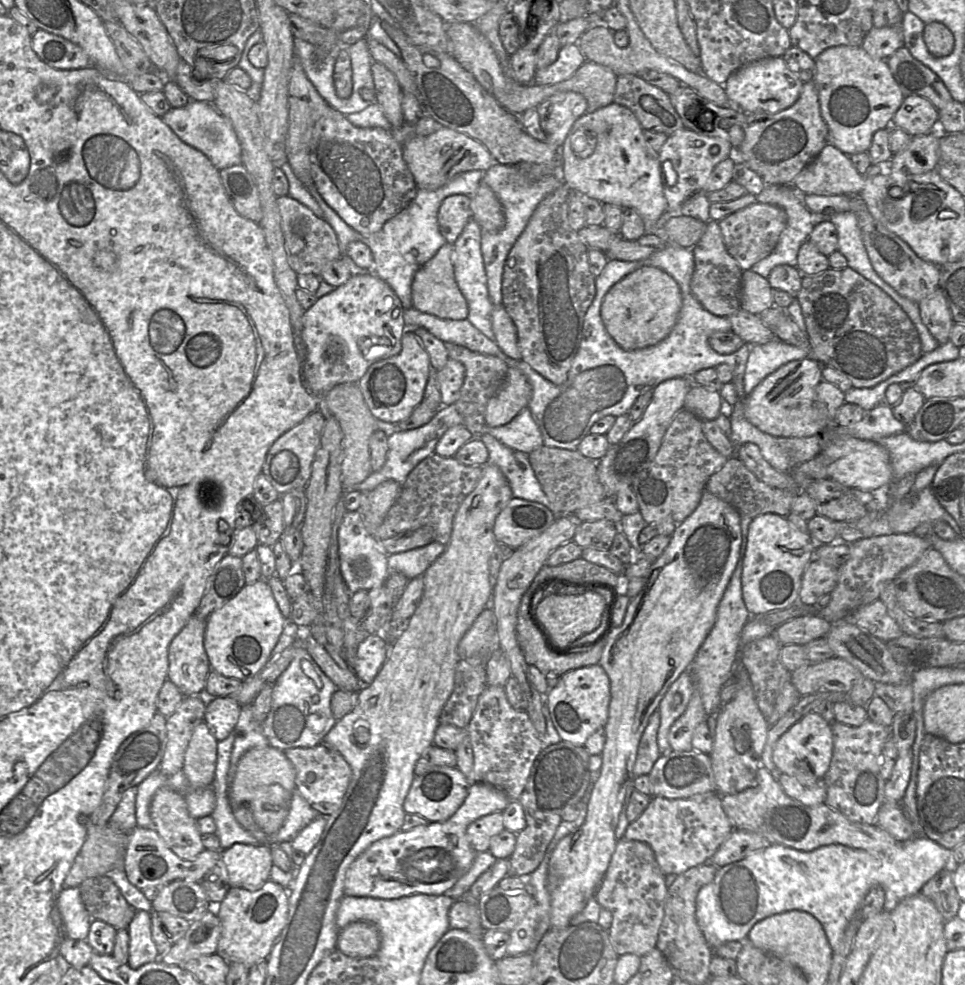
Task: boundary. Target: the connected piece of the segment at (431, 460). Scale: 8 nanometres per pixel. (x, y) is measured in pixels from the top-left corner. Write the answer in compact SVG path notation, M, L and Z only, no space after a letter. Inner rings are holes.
M433 453L422 460L401 485L400 493L382 524L375 531L378 541L422 526L434 529L434 540L447 545L455 514L465 497L475 488L482 475L482 466L466 466L455 457L443 457Z

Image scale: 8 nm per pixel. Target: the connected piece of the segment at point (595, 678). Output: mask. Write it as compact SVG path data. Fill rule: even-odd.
M598 663L564 673L556 683L551 683L545 695L550 716L561 740L583 746L587 738L608 720L611 699L610 679Z

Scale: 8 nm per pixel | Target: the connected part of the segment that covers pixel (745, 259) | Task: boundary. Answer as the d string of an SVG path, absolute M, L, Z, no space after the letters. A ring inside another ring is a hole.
M756 202L728 215L719 225L727 251L745 271L773 252L787 225L787 214L776 205Z

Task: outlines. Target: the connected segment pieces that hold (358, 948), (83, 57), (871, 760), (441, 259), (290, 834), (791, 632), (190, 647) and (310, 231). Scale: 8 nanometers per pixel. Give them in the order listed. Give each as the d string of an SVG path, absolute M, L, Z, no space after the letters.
M357 921L340 929L337 948L351 958L375 956L380 947L380 935L377 928L369 922Z
M38 29L31 37L33 51L53 68L80 69L91 65L87 53L62 36Z
M870 719L860 726L831 723L833 756L824 776L826 799L824 804L840 812L851 821L877 825L877 815L885 801L886 780L880 773L881 752L890 738L890 728Z
M445 244L415 274L412 282L413 308L440 319L465 320L469 309L454 276L453 244Z
M295 788L284 823L277 832L269 835L270 845L291 842L305 826L319 815L320 813L313 809Z
M816 614L798 616L779 625L774 635L781 645L805 645L808 642L825 637L832 623Z
M191 616L168 647L168 679L186 695L204 695L211 671L204 649L206 620Z
M290 196L277 197L281 229L289 266L297 273L320 276L323 268L341 257L338 238L324 218L316 216L308 207Z

